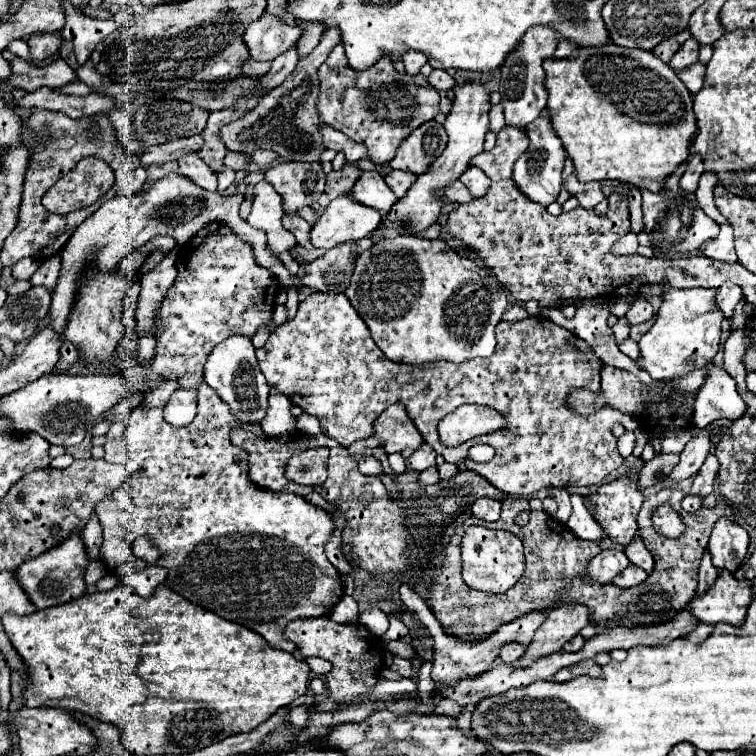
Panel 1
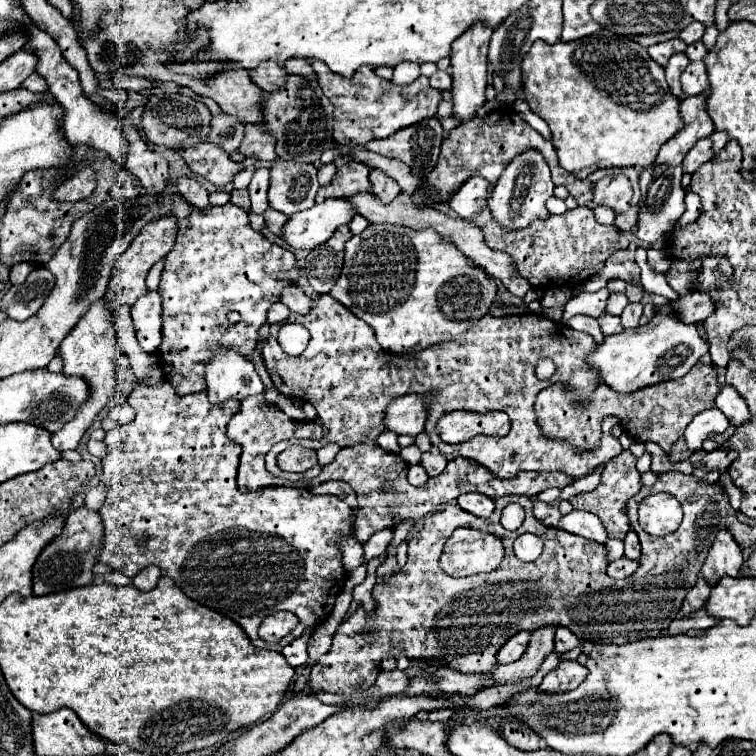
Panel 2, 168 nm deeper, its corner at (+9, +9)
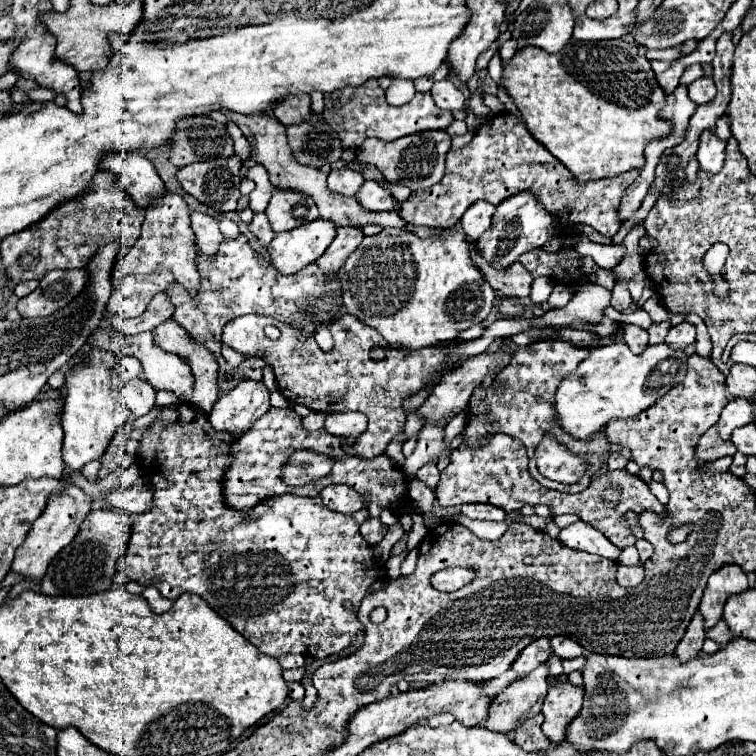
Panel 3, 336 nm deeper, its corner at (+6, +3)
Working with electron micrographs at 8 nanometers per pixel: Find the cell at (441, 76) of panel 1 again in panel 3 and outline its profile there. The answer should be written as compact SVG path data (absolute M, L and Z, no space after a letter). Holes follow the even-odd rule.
M450 80L434 82L432 98L434 98L436 106L444 108L444 110L462 110L464 104L466 104L464 94Z

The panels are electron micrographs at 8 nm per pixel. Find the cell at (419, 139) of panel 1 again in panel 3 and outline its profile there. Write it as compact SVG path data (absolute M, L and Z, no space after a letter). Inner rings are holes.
M426 130L398 138L394 142L382 142L368 138L356 152L356 158L364 164L376 166L392 184L408 186L410 190L426 190L444 178L444 158L450 150L450 136L446 130Z

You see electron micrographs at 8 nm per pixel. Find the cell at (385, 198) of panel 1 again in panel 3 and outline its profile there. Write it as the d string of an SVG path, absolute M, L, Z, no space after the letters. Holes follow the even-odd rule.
M340 168L340 170L332 170L328 174L328 188L342 196L356 196L356 192L360 190L362 184L364 184L364 176L356 170Z

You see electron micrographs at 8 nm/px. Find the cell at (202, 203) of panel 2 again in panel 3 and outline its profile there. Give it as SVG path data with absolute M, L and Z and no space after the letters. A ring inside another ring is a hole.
M190 212L192 230L196 234L196 244L204 254L216 254L218 242L222 242L222 234L218 230L218 220L214 216L202 212Z

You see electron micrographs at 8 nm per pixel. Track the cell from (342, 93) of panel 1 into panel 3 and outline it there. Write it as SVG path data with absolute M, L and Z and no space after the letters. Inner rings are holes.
M370 78L362 86L346 86L324 94L324 118L334 126L334 132L338 132L344 150L360 148L366 138L380 138L384 142L392 142L422 130L444 130L454 120L450 110L442 110L434 104L430 92L418 92L416 98L404 106L390 106L376 78Z

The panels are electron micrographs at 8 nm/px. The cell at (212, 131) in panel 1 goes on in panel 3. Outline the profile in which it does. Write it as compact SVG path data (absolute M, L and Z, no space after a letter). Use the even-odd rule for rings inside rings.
M238 156L218 158L216 162L196 162L178 170L176 178L184 192L196 196L200 202L214 210L236 210L240 198L238 170L242 160Z

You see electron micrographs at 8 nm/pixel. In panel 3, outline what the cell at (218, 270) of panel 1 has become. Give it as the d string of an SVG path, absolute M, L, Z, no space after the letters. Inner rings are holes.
M244 234L230 240L224 238L218 246L218 254L206 256L198 250L196 266L200 272L200 288L196 294L190 294L178 282L170 284L164 292L174 306L172 318L188 332L188 336L208 348L220 368L218 368L218 390L226 392L232 388L232 380L242 374L242 368L226 368L226 360L220 356L220 338L222 328L228 320L244 316L244 314L262 314L278 318L286 324L294 324L304 328L306 332L314 332L318 322L330 322L336 318L340 302L340 280L326 278L316 264L304 266L296 274L284 276L280 274L268 260L264 260L250 244Z

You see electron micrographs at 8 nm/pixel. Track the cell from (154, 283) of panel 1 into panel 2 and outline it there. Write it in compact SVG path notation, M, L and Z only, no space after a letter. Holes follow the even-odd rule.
M147 292L143 298L135 302L131 308L133 324L137 330L137 340L139 346L147 352L153 354L159 350L161 344L161 296L157 292Z

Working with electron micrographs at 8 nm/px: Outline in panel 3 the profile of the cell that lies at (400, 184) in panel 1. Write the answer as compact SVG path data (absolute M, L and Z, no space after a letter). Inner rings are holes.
M368 180L362 184L362 188L356 194L358 202L362 202L362 206L366 206L366 210L374 210L374 212L382 212L382 210L394 210L396 206L396 198L382 188L376 180Z

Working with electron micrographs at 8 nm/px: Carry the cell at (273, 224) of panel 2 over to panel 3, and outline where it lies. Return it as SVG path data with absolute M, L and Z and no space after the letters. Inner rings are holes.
M254 214L252 222L250 222L250 230L254 232L254 236L258 238L258 242L262 246L268 246L274 238L274 230L270 230L270 222L268 222L266 214Z

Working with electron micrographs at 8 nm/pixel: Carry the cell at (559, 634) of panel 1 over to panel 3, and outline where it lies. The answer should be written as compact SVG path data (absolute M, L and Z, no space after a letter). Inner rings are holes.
M542 662L538 670L512 682L490 704L488 720L484 726L494 732L508 734L524 720L536 716L542 710L542 702L548 690L548 664Z

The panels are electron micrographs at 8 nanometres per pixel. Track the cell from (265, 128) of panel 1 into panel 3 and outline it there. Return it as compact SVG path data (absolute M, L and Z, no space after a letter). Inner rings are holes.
M312 112L308 120L288 126L288 144L294 158L312 168L332 164L342 154L338 134L324 120L324 116L316 112Z

